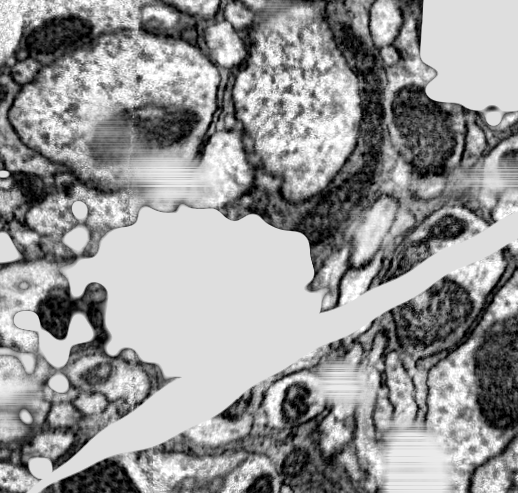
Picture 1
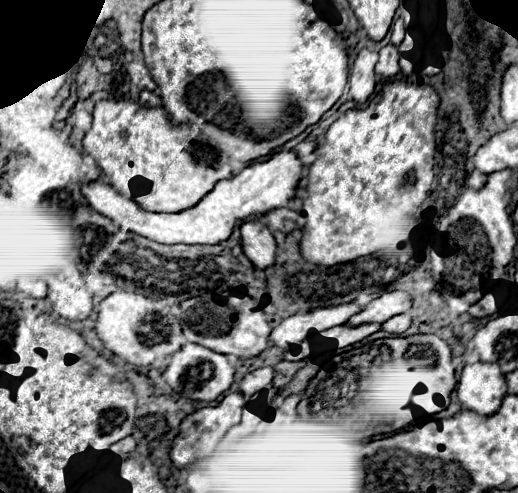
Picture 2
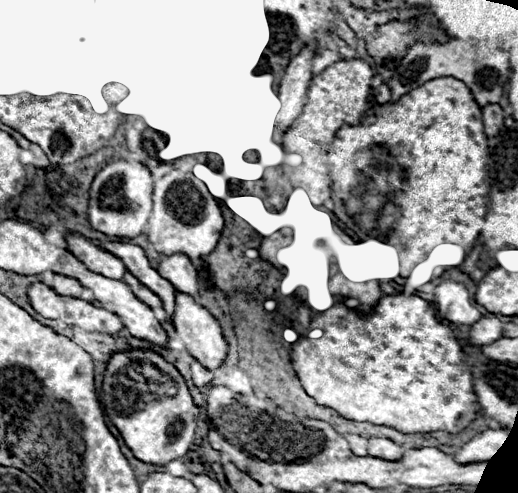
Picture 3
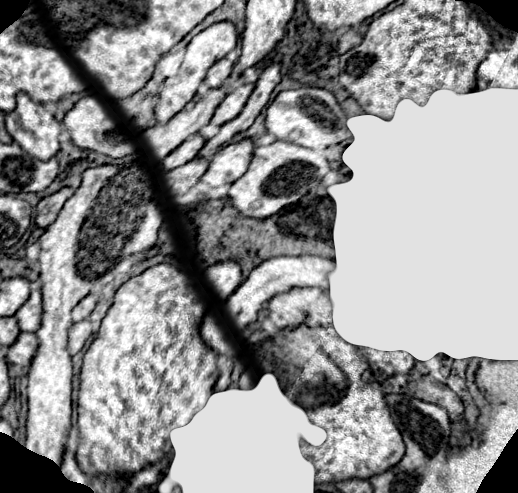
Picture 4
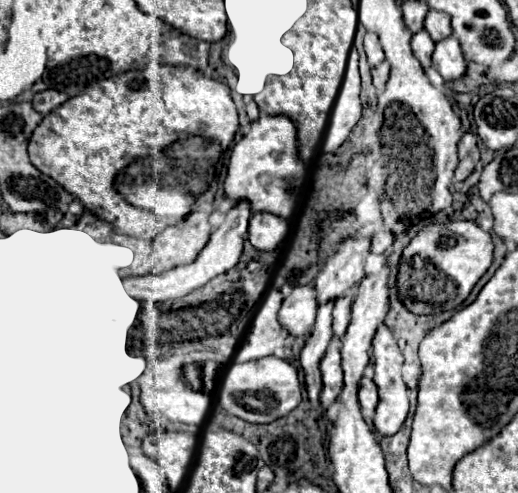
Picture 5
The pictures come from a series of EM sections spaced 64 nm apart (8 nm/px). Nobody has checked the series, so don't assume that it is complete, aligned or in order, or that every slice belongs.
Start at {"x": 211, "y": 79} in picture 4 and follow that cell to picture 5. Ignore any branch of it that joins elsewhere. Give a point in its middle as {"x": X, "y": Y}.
{"x": 369, "y": 398}

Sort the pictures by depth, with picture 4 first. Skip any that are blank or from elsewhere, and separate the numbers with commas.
4, 5, 3, 1, 2

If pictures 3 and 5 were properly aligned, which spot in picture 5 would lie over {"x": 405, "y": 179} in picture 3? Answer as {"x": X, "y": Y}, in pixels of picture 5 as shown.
{"x": 146, "y": 150}

